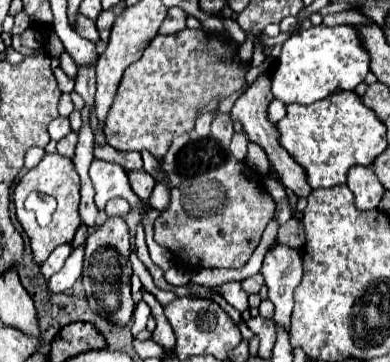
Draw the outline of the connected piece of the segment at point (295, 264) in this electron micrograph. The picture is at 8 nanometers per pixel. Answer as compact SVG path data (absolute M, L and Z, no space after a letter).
M274 245L262 265L262 275L268 285L268 299L274 303L274 323L290 333L292 293L302 279L302 251L288 245Z

